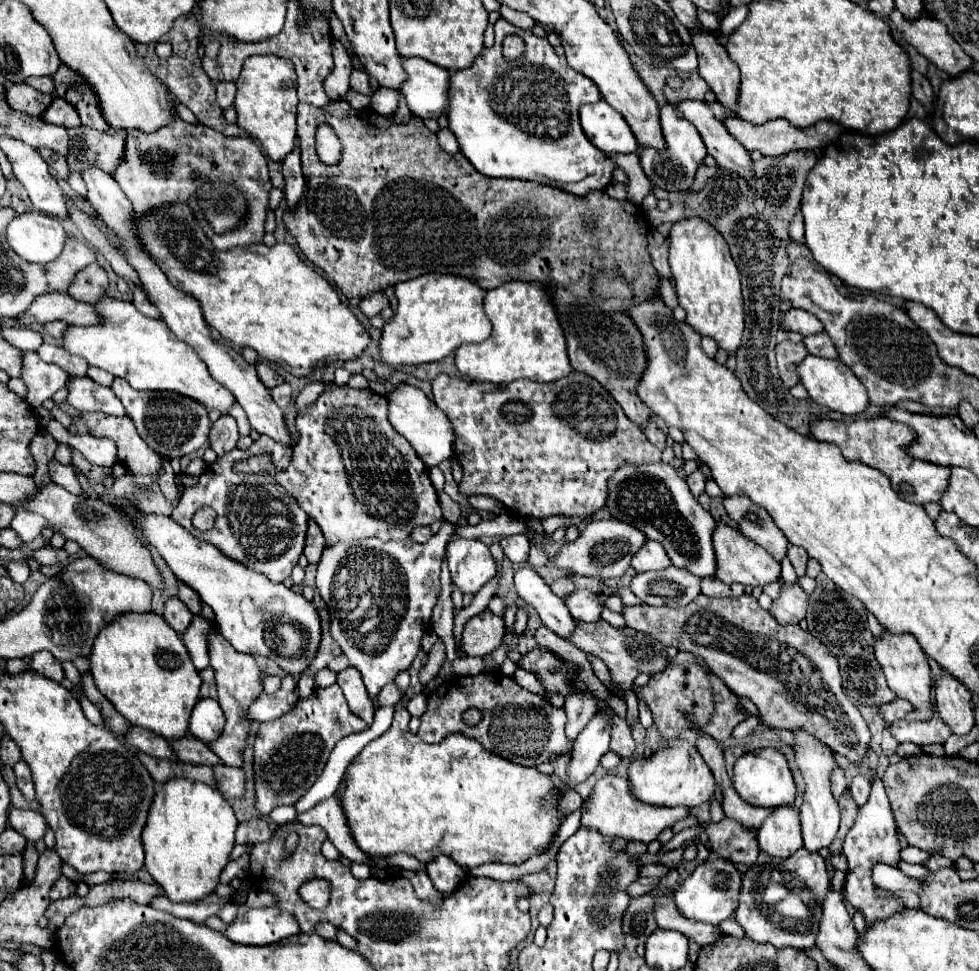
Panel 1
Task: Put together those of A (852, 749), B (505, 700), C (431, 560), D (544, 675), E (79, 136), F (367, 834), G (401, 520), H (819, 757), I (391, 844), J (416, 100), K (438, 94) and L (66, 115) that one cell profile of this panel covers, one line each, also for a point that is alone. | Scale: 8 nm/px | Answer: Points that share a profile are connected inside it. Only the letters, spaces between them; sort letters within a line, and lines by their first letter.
A
B
C
D
E
F I
G
H
J K
L

